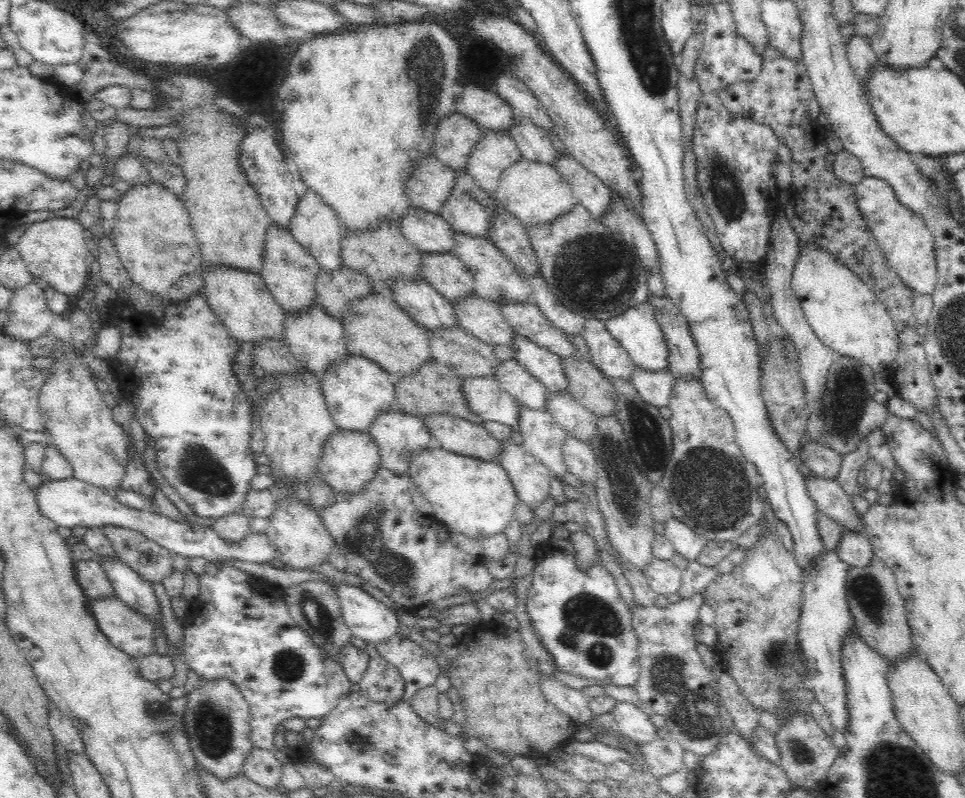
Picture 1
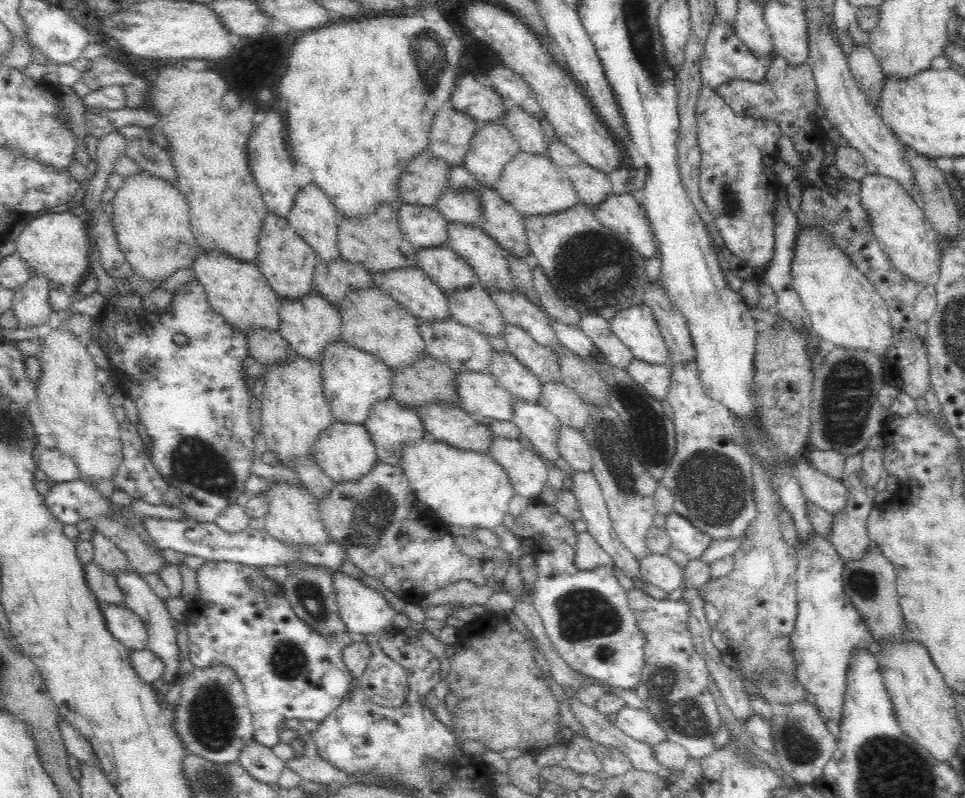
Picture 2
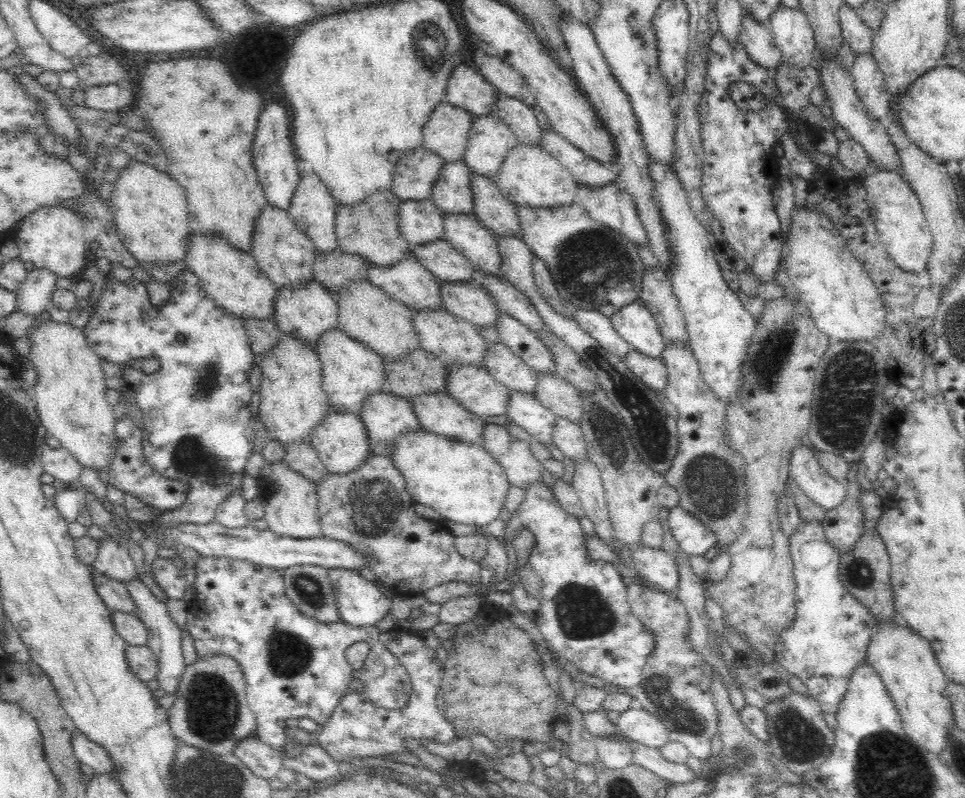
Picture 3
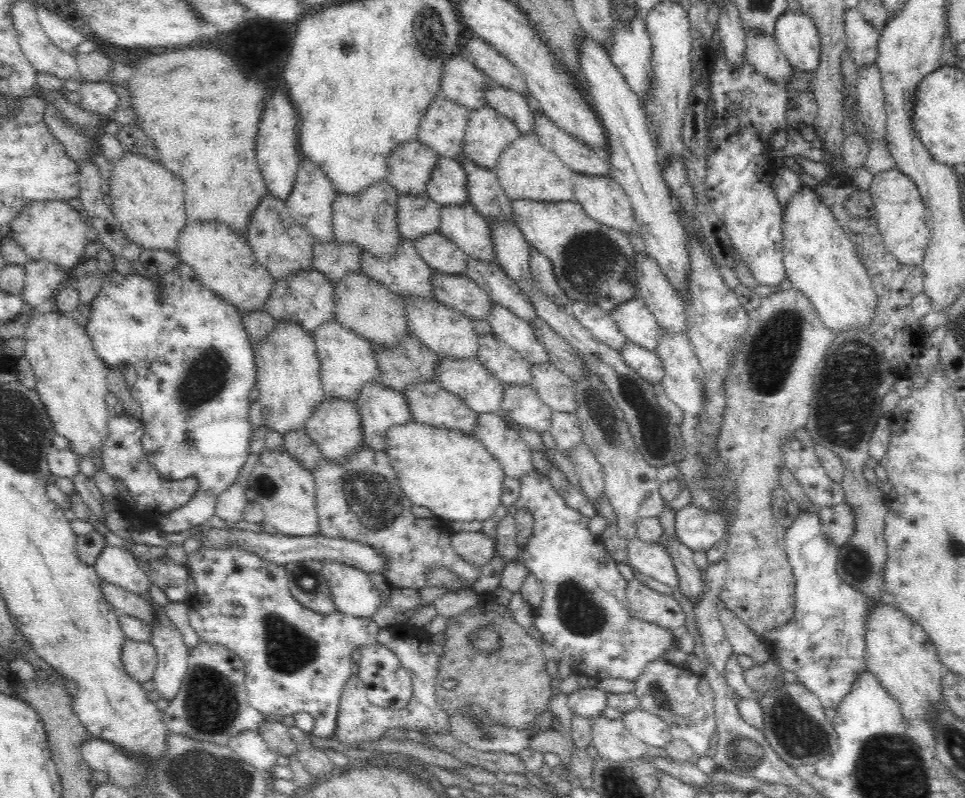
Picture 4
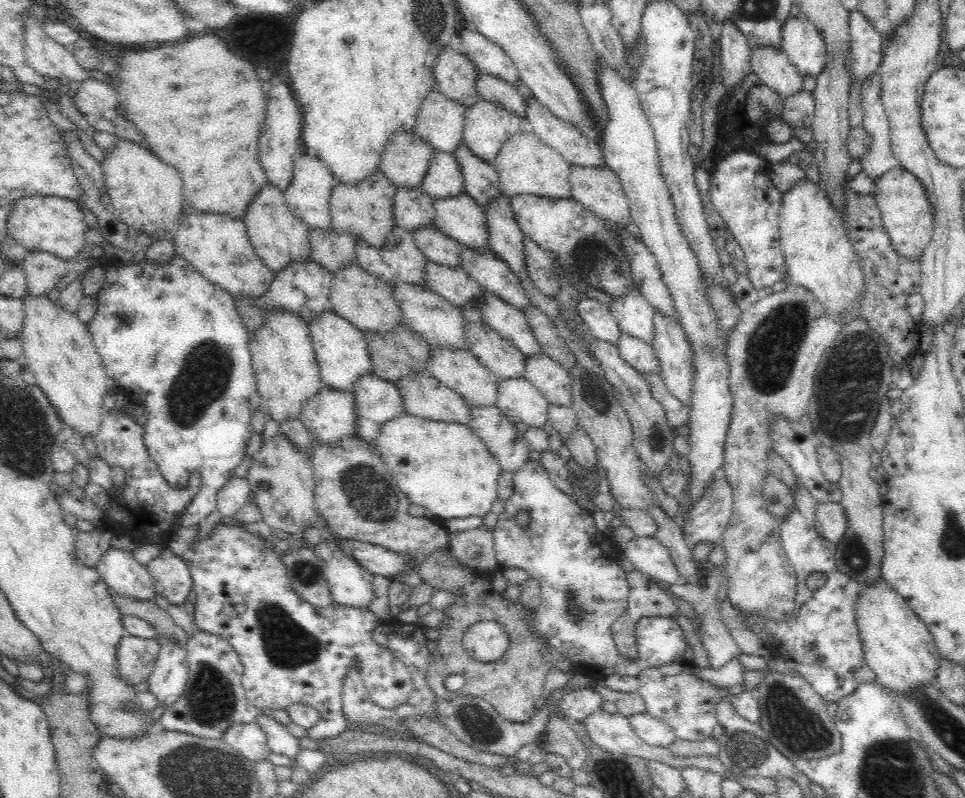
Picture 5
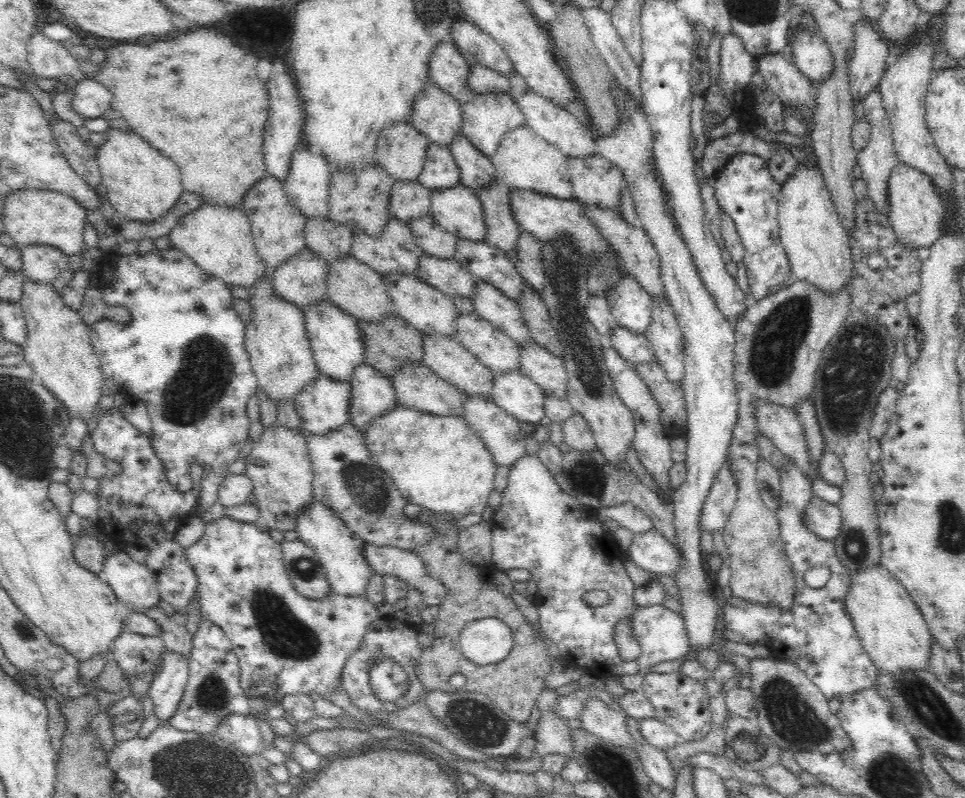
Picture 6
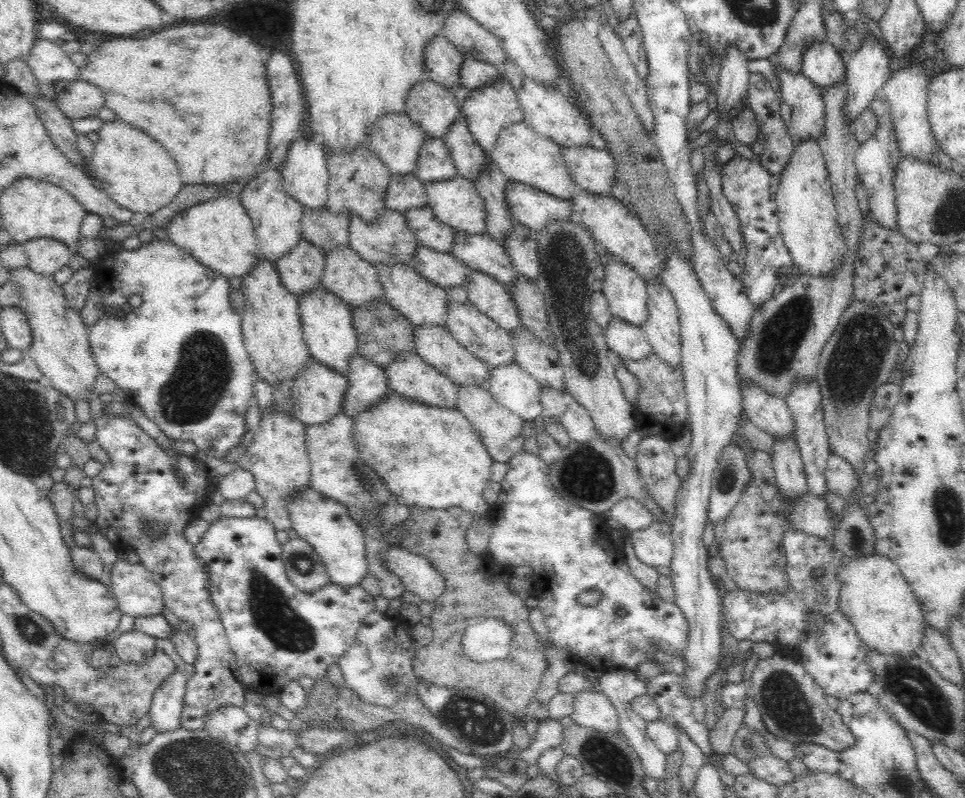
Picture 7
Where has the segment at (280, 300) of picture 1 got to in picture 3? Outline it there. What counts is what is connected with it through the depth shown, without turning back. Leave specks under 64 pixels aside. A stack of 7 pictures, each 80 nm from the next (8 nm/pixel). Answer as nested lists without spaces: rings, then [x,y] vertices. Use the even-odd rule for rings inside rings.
[[[266,205],[256,219],[255,233],[250,252],[258,268],[262,271],[276,290],[282,287],[298,287],[313,278],[313,264],[317,255],[312,240],[300,232],[290,220],[287,210]]]

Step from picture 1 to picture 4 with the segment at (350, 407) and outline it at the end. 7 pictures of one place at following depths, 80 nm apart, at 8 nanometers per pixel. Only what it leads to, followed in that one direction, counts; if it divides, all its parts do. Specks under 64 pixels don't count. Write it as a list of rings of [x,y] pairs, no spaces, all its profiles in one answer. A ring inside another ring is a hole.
[[[335,319],[321,324],[313,332],[313,339],[321,366],[321,383],[327,397],[336,397],[356,403],[361,388],[365,384],[378,383],[378,363],[370,341],[342,327]]]

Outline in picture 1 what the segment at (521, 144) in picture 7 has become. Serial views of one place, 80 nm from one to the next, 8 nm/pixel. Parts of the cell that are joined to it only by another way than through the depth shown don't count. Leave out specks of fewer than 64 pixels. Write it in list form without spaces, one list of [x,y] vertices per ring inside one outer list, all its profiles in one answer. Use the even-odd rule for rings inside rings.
[[[522,158],[504,172],[493,197],[498,206],[512,213],[526,229],[553,223],[577,205],[570,185],[553,166],[536,164]]]

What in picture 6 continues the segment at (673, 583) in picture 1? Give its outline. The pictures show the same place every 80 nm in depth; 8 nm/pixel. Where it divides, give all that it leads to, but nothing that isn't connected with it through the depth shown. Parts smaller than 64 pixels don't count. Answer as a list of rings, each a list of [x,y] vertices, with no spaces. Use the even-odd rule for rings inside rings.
[[[655,530],[636,534],[630,547],[625,551],[636,567],[658,576],[676,578],[679,562],[674,546]]]

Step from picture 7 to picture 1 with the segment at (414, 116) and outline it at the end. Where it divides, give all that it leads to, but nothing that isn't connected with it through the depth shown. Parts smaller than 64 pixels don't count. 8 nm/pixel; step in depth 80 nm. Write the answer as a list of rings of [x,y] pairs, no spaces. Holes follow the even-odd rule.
[[[452,112],[440,120],[435,130],[435,157],[455,172],[467,171],[469,156],[483,133],[472,119]]]

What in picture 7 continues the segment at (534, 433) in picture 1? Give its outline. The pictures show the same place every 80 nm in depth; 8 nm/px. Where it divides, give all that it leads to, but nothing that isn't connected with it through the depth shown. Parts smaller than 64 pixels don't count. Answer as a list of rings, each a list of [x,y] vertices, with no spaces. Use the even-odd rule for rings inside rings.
[[[514,362],[493,368],[489,373],[488,389],[496,403],[517,414],[524,421],[531,421],[537,416],[543,415],[543,406],[541,405],[542,386],[527,372],[520,369],[518,363]]]

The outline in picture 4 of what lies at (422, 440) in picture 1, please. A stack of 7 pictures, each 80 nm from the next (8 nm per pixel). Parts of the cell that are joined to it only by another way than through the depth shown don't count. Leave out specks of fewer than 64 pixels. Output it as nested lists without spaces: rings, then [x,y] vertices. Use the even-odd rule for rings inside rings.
[[[381,383],[365,384],[356,403],[364,446],[375,451],[385,452],[385,436],[390,427],[414,421],[405,394]]]

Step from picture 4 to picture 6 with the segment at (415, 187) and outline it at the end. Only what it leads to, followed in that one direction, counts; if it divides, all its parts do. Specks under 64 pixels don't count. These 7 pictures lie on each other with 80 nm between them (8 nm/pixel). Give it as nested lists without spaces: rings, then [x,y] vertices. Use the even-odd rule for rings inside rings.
[[[397,122],[379,134],[374,157],[394,182],[418,181],[430,145],[430,139],[411,123]]]

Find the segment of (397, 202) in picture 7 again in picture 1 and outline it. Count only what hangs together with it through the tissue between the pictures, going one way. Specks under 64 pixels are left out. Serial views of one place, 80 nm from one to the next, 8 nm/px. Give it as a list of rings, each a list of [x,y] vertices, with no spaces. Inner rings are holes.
[[[412,207],[407,210],[407,214],[400,221],[399,226],[403,237],[414,245],[420,254],[453,252],[454,232],[440,214]]]

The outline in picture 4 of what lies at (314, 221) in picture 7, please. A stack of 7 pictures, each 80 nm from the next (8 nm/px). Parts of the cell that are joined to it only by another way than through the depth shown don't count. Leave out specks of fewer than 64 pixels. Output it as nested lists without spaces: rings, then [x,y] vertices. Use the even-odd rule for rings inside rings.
[[[336,240],[326,244],[316,242],[311,268],[326,275],[332,284],[349,274],[362,273],[360,247],[340,244]]]

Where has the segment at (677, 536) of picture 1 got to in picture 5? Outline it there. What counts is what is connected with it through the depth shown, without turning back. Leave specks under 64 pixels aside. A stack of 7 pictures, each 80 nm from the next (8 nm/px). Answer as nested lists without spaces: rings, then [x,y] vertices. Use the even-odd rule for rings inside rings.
[[[725,477],[716,479],[709,493],[700,498],[694,505],[682,513],[682,522],[678,522],[685,541],[692,547],[706,542],[707,544],[719,544],[723,540],[724,532],[728,528],[730,516],[732,516],[733,498],[732,489]]]

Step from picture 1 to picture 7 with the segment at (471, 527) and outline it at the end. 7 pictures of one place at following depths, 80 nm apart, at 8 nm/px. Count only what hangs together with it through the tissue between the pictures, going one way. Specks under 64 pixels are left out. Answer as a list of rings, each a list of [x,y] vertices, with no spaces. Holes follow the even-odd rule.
[[[392,393],[353,421],[353,440],[361,460],[383,478],[390,492],[397,496],[398,503],[432,510],[460,508],[473,515],[489,516],[490,506],[484,501],[483,494],[491,481],[493,458],[474,427],[457,408],[430,407]]]

